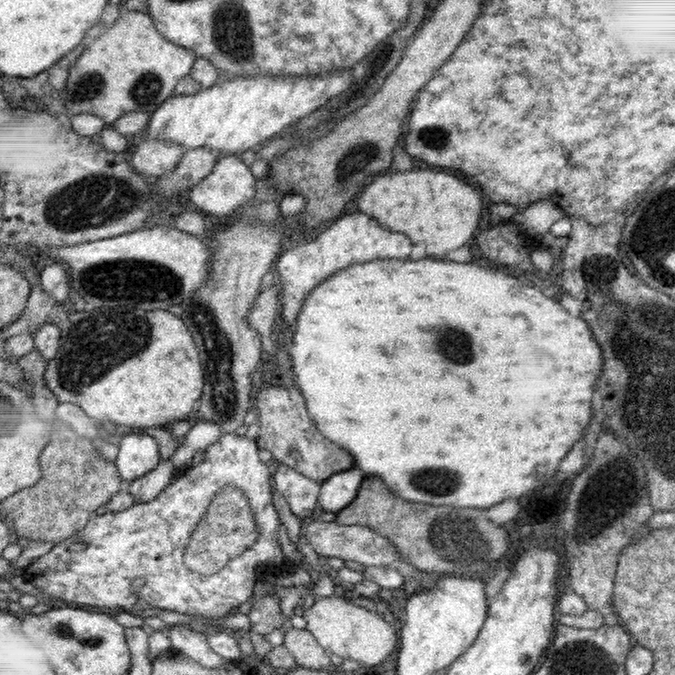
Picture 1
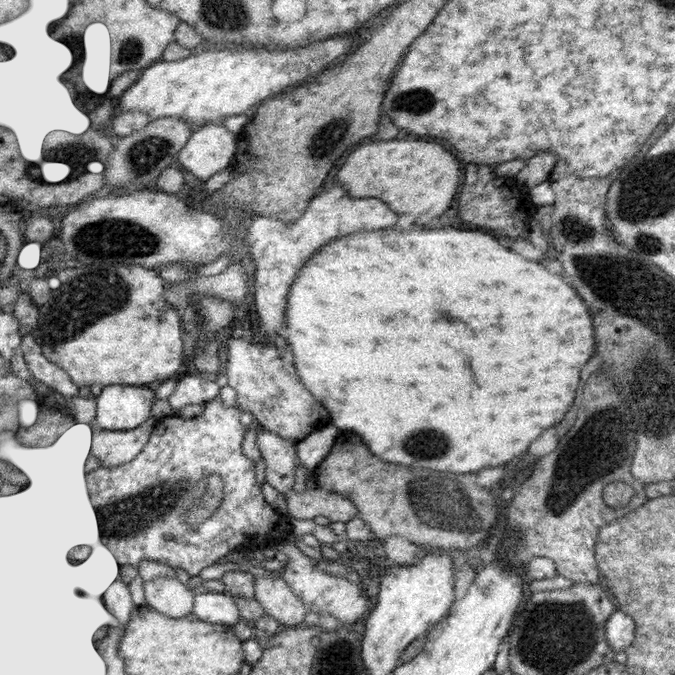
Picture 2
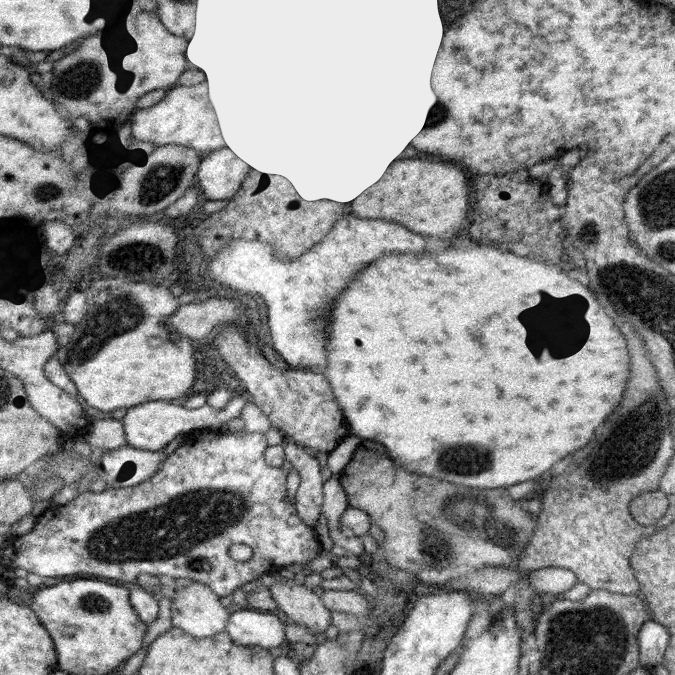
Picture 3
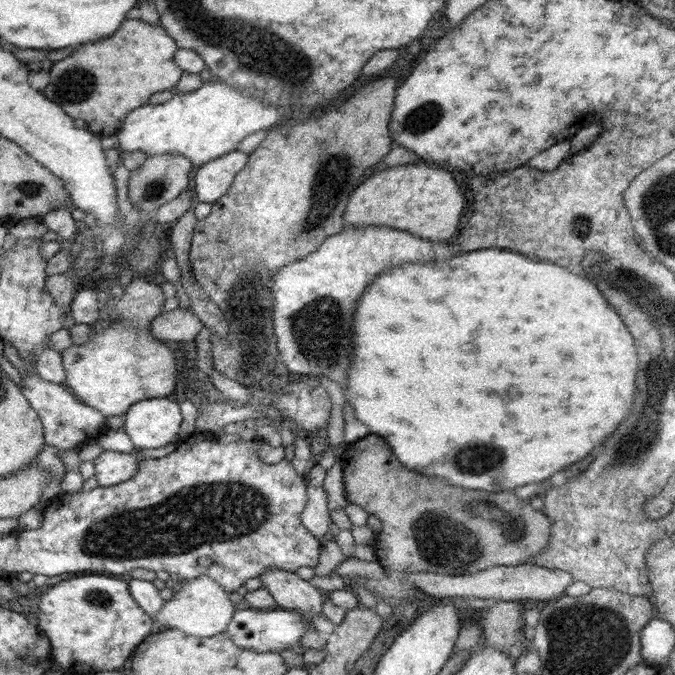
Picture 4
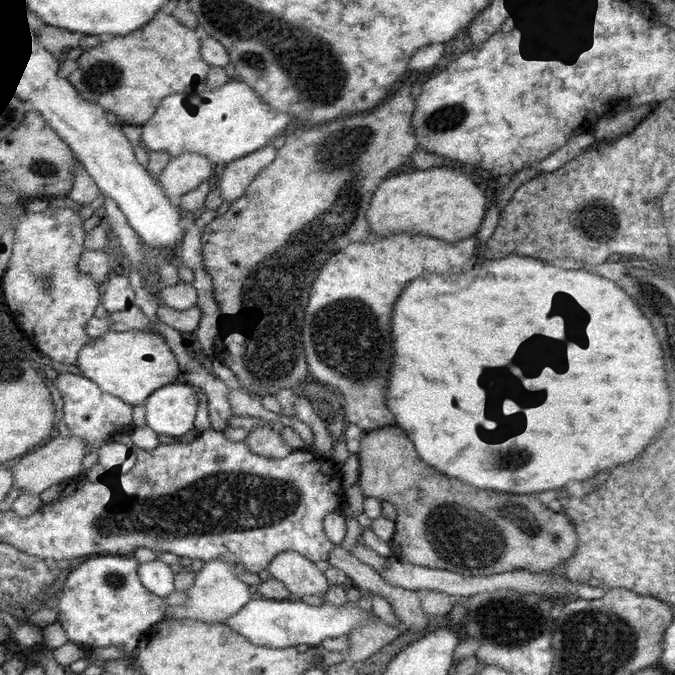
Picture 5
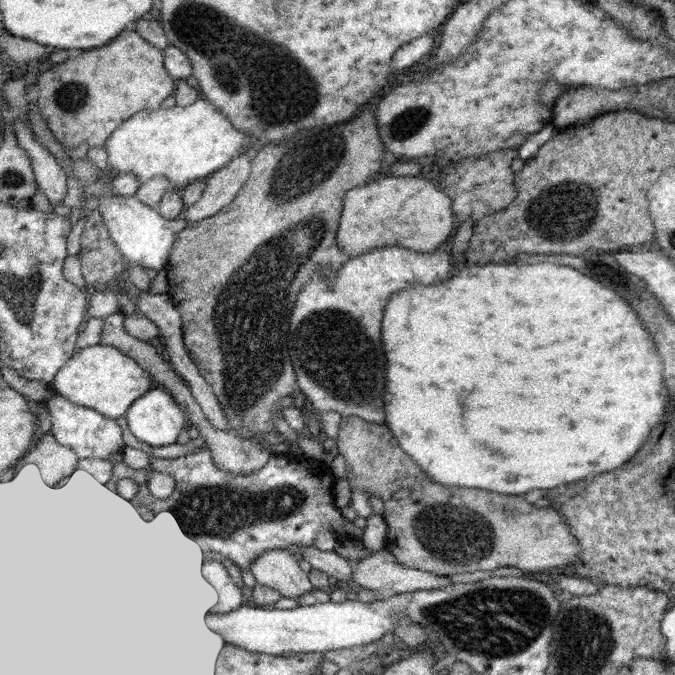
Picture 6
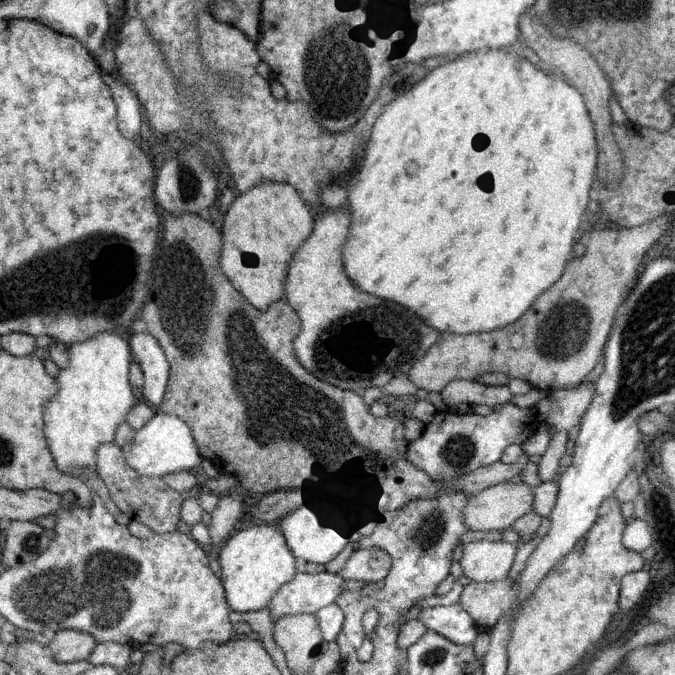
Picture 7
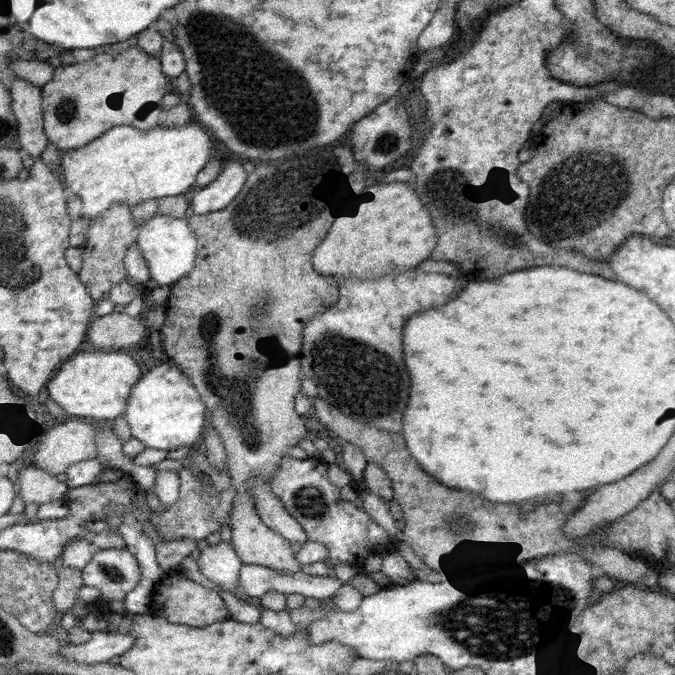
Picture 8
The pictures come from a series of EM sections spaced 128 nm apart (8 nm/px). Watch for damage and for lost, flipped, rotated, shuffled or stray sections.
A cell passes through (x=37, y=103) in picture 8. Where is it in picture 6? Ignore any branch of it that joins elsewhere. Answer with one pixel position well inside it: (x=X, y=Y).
(x=48, y=175)

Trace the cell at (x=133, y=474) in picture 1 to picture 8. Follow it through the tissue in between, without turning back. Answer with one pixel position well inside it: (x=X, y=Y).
(x=164, y=411)

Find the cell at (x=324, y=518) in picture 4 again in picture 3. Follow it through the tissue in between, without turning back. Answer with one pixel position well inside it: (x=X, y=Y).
(x=308, y=501)

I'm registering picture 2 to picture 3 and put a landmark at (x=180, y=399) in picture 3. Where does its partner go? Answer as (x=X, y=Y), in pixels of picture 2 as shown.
(x=156, y=379)

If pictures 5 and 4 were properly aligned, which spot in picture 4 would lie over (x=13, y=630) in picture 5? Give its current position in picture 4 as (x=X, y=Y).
(x=3, y=646)

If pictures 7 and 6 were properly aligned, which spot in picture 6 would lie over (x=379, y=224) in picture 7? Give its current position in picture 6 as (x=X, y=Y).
(x=457, y=317)

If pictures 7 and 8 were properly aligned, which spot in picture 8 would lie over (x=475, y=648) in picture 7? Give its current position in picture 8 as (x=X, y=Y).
(x=137, y=612)

